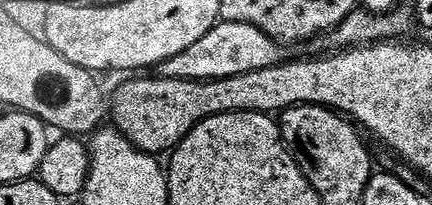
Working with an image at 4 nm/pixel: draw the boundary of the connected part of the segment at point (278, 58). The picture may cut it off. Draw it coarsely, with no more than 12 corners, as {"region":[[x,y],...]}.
{"region":[[220,21],[161,63],[161,79],[195,83],[285,62],[254,25]]}

